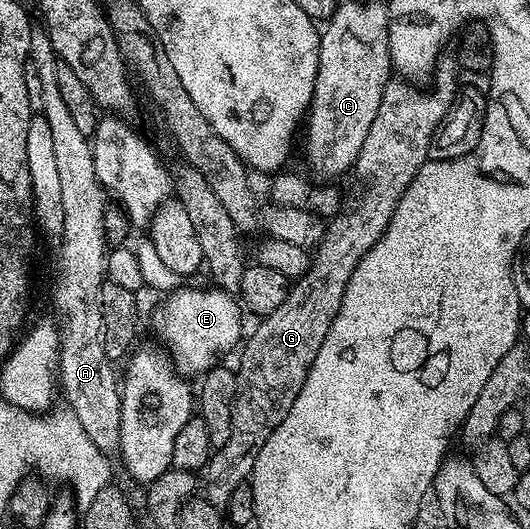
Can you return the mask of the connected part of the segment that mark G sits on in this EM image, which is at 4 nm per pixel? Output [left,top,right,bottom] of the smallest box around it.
[202,56,458,508]

